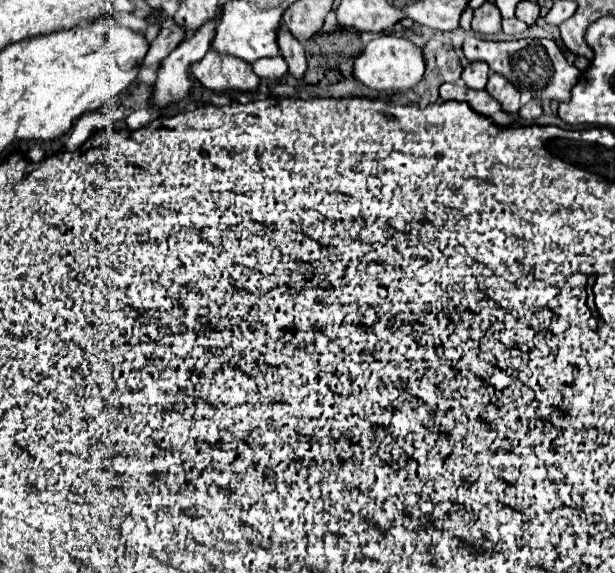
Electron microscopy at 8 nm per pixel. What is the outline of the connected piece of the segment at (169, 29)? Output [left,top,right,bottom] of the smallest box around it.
[142,18,184,68]

